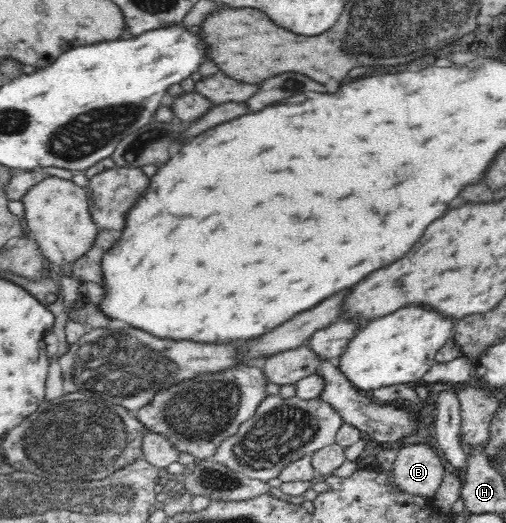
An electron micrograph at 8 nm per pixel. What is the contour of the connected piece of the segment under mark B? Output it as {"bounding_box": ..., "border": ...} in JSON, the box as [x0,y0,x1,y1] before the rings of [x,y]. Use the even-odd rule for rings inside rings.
{"bounding_box":[393,443,445,499],"border":[[[430,443],[403,446],[393,462],[393,481],[398,490],[431,499],[441,486],[445,466]]]}

